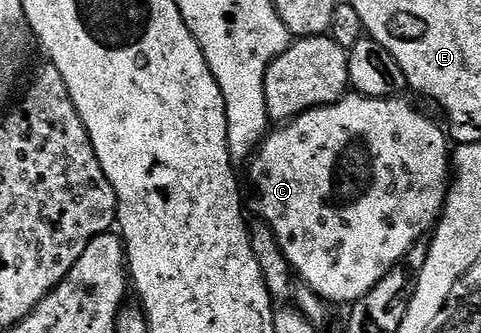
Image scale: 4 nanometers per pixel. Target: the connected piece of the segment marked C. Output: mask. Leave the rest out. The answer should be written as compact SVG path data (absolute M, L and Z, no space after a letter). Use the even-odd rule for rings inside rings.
M347 94L342 100L337 100L334 104L324 104L318 108L308 108L306 112L301 112L298 116L294 116L292 120L282 123L280 126L274 127L272 131L266 135L265 139L262 140L260 148L253 153L251 157L251 163L248 165L249 168L249 180L253 183L253 192L257 195L257 208L261 211L260 219L266 226L275 234L275 238L279 242L281 247L281 253L287 258L290 268L293 269L296 279L306 284L314 291L315 294L320 296L324 301L330 305L345 304L344 306L352 306L355 301L359 298L363 298L376 286L376 284L383 279L384 276L389 275L390 272L394 271L398 267L397 263L404 261L409 255L409 251L413 249L414 244L418 243L422 239L421 236L430 231L436 225L440 215L441 209L445 207L445 197L447 195L447 189L451 183L451 144L447 139L447 132L444 127L441 128L433 120L428 120L421 112L416 112L411 105L405 100L397 100L398 98L390 98L387 100L376 100L370 96L358 96L356 94Z

